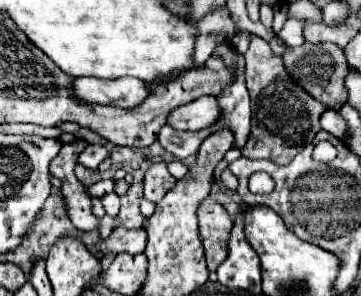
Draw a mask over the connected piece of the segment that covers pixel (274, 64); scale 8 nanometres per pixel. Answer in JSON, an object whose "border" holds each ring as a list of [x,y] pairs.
{"border":[[[250,35],[250,47],[246,51],[246,85],[252,97],[252,133],[248,137],[242,155],[252,159],[268,159],[276,165],[288,165],[306,143],[312,143],[314,135],[320,131],[318,117],[326,107],[316,99],[310,99],[302,87],[294,85],[286,75],[282,57],[272,55],[270,45],[258,37]]]}

